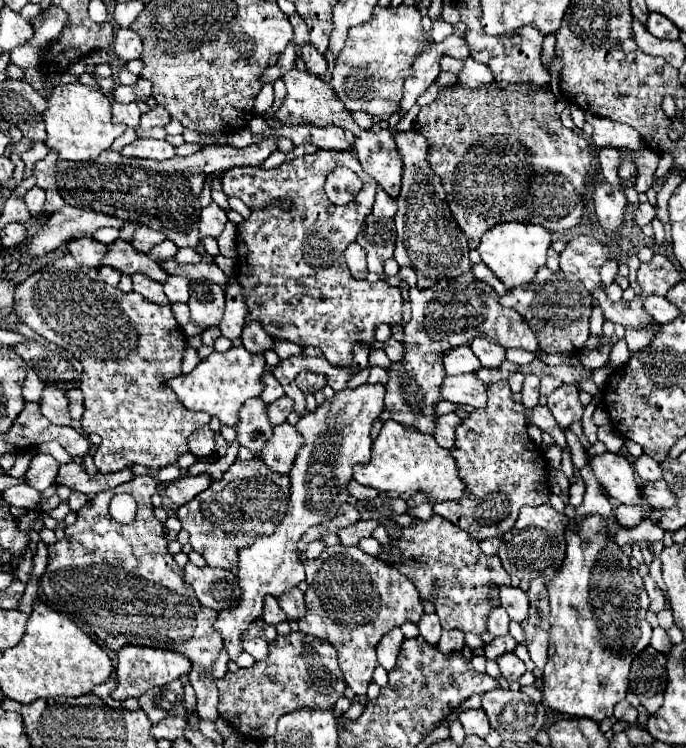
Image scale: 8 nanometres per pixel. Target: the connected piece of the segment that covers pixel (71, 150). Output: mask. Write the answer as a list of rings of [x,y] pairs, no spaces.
[[[80,82],[56,86],[48,98],[48,108],[44,110],[46,140],[50,150],[56,150],[60,160],[90,162],[98,158],[110,144],[124,134],[124,124],[112,124],[110,120],[110,100],[98,88],[84,86]]]

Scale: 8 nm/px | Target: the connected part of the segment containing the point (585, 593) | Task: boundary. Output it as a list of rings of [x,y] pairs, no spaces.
[[[598,514],[588,516],[576,534],[566,530],[566,544],[564,566],[548,582],[550,630],[542,696],[556,712],[602,722],[612,716],[614,704],[626,698],[630,664],[650,644],[652,628],[646,622],[650,598],[642,576],[608,538]]]

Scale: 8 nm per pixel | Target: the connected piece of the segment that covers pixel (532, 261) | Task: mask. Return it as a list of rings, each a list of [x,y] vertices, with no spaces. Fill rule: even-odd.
[[[508,222],[498,224],[490,228],[478,246],[478,252],[482,256],[482,262],[508,286],[510,290],[516,286],[526,286],[540,266],[546,264],[546,250],[552,244],[552,236],[544,226],[540,224],[520,224],[520,222]]]

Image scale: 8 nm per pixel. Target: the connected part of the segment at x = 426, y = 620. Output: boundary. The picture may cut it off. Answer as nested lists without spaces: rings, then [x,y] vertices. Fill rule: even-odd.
[[[424,614],[418,622],[418,630],[420,636],[430,644],[430,646],[438,646],[440,642],[440,634],[442,634],[442,626],[436,614]]]

